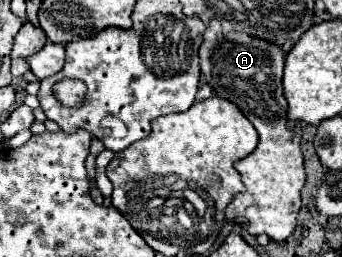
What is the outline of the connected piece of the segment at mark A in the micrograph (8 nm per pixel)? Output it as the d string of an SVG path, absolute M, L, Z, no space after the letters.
M210 23L204 35L200 59L206 83L214 87L218 97L236 103L260 135L258 147L236 163L246 191L234 195L226 209L226 219L246 223L252 235L266 233L274 241L286 241L296 227L306 173L304 155L300 149L300 129L288 129L288 103L282 93L284 51L250 35L222 35L218 23Z

